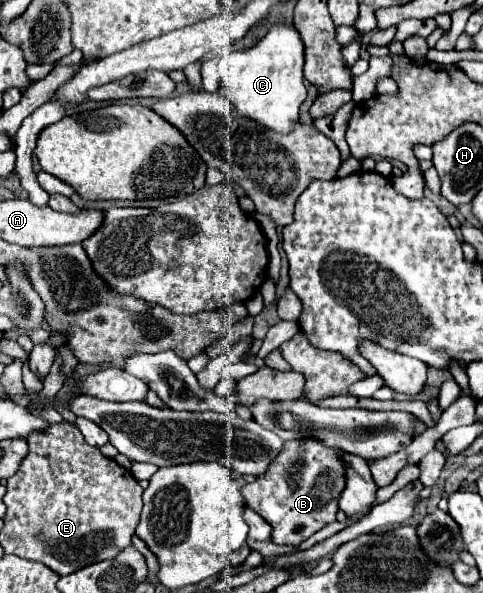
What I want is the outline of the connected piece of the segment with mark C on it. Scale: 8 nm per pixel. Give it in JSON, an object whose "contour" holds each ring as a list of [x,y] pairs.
{"contour":[[[275,24],[253,48],[249,50],[233,50],[229,56],[219,60],[217,66],[217,92],[227,98],[241,116],[251,118],[253,122],[277,130],[279,134],[287,134],[299,122],[299,106],[305,100],[307,92],[303,86],[303,42],[293,26]]]}

